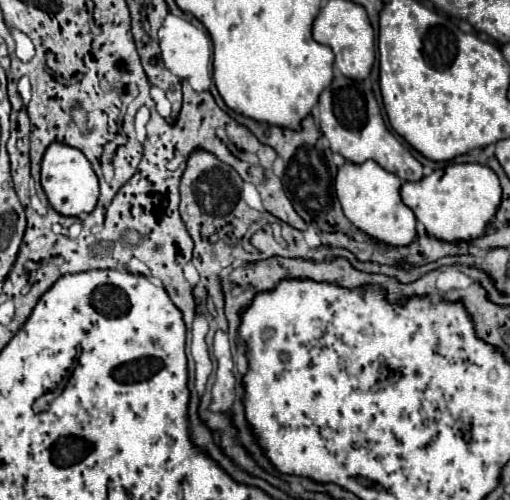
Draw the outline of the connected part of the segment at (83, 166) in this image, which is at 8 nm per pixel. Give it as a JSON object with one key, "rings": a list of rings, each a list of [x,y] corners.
{"rings":[[[53,142],[43,156],[43,164],[41,164],[41,186],[51,202],[51,206],[65,216],[81,216],[81,214],[89,214],[99,198],[99,182],[97,176],[89,164],[89,160],[83,156],[83,152],[79,152],[73,146],[61,144],[61,142]]]}

